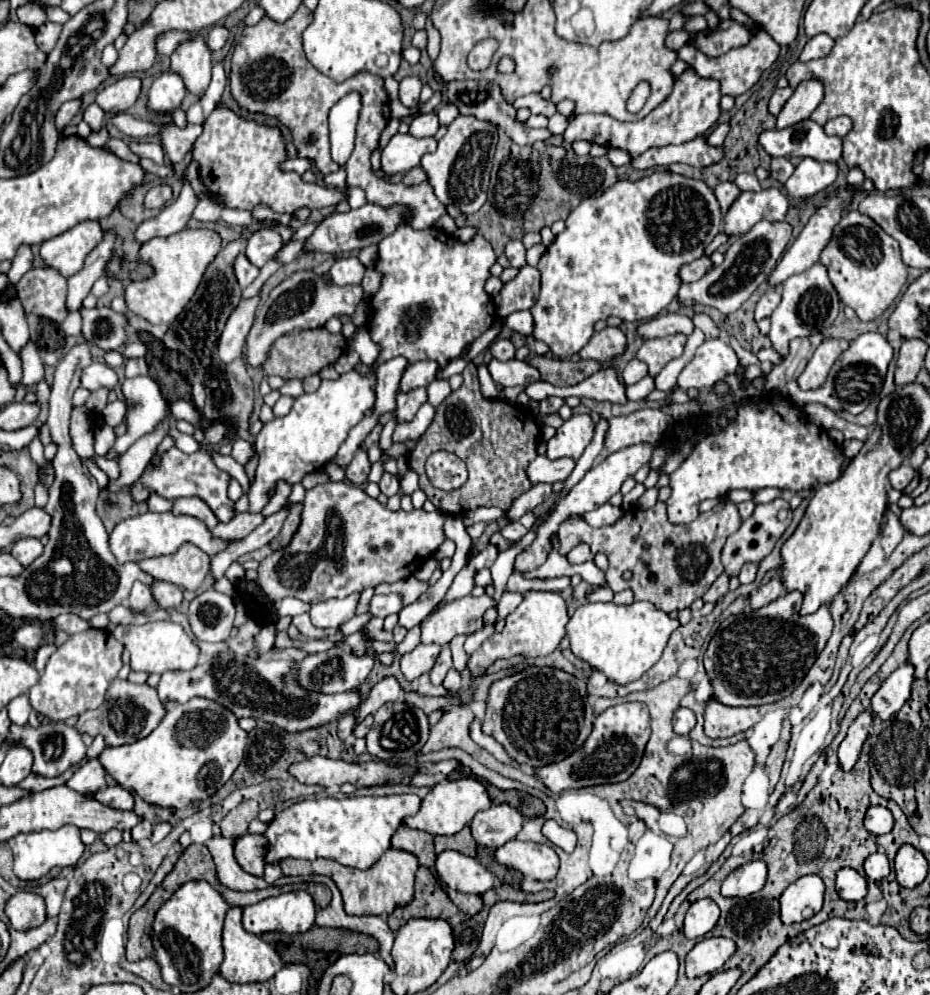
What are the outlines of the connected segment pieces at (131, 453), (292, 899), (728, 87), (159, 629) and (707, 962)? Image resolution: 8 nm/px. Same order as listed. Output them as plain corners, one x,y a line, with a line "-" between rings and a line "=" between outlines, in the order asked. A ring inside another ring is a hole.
161,423
159,429
155,433
143,435
137,443
133,443
121,457
119,457
119,467
121,467
121,477
117,481
109,481
109,489
117,491
125,485
135,483
145,467
149,465
153,451
157,449
157,445
163,441
163,437
167,435
167,423
=
291,891
263,899
243,909
243,927
249,933
263,935
269,931
305,933
315,923
315,901
305,891
=
731,9
731,19
751,29
751,39
749,39
747,45
741,45
737,49
731,49
725,55
719,55
719,57
707,57
707,55
703,55
699,51
689,51
687,53
685,47
681,47
677,57
683,59
685,63
689,63
697,71
699,77
717,79
721,83
721,93
723,95
737,97
737,95
743,95
745,91
749,91
759,81
761,73
775,63
775,59
779,55
779,43
775,43
775,39
771,39
771,35
765,29
757,27
757,23
747,13
743,13
741,9
=
155,621
145,625
117,625
111,633
117,641
121,641
131,653
131,669
145,673
165,673
165,671
189,671
199,663
201,651
195,641
183,631
181,625
173,621
=
709,937
699,941
685,957
685,975
701,977
715,973
735,953
735,943
725,937

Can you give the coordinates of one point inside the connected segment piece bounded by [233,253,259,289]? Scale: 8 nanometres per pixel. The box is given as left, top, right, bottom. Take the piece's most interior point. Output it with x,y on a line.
246,272

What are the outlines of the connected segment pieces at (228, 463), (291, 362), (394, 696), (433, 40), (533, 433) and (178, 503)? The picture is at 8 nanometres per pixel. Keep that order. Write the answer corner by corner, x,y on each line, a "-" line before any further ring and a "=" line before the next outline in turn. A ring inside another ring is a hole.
213,453
213,459
215,459
215,463
217,463
219,469
223,469
225,473
229,473
231,477
235,477
235,479
241,483
241,487
243,487
245,493
249,491
251,485
249,485
249,477
247,477
243,465
239,465
233,457
223,457
223,455
219,455
219,453
=
307,329
299,333
289,333
279,337
269,353
267,363
263,365
265,375
279,375
283,379
305,379
321,371
321,367
331,365
347,349
347,341
341,333
329,333
327,329
=
393,675
381,679
377,685
371,687
369,697
367,697
367,699
363,701
363,705
359,707
357,723
361,723
367,715
375,713
381,705
385,705
385,703
389,703
389,701
399,701
399,697
401,697
401,685
399,685
399,681
397,681
=
427,23
427,35
429,35
429,45
427,45
427,53
429,53
429,57
431,57
431,61
435,61
437,59
437,55
439,55
439,33
435,31
435,27
431,25
431,23
=
467,365
463,377
463,385
437,407
433,423
421,437
419,445
409,453
409,467
419,475
419,487
427,493
427,499
447,515
465,515
467,511
479,507
499,507
507,511
511,501
531,487
527,465
537,457
541,427
531,407
507,403
501,399
485,399
479,391
475,365
-
437,449
451,451
467,463
469,479
461,489
451,493
437,491
427,479
425,461
=
181,497
181,499
175,499
173,501
173,513
175,515
193,515
193,517
199,517
199,519
203,519
207,523
209,529
215,529
219,525
215,513
199,497

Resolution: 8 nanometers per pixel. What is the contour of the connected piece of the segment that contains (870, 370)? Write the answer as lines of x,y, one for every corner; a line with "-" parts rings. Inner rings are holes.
863,333
857,339
853,339
849,349
837,359
835,367
831,369
831,375
827,377
825,387
821,387
819,391
801,391
797,381
791,381
783,389
783,397
791,399
791,403
797,403
797,405
821,403
821,405
825,405
833,411
849,411
849,413
857,415
863,409
867,409
867,405
873,399
877,399
877,395
883,387
885,373
887,373
887,367
889,367
891,359
893,359
893,347
889,345
885,335

